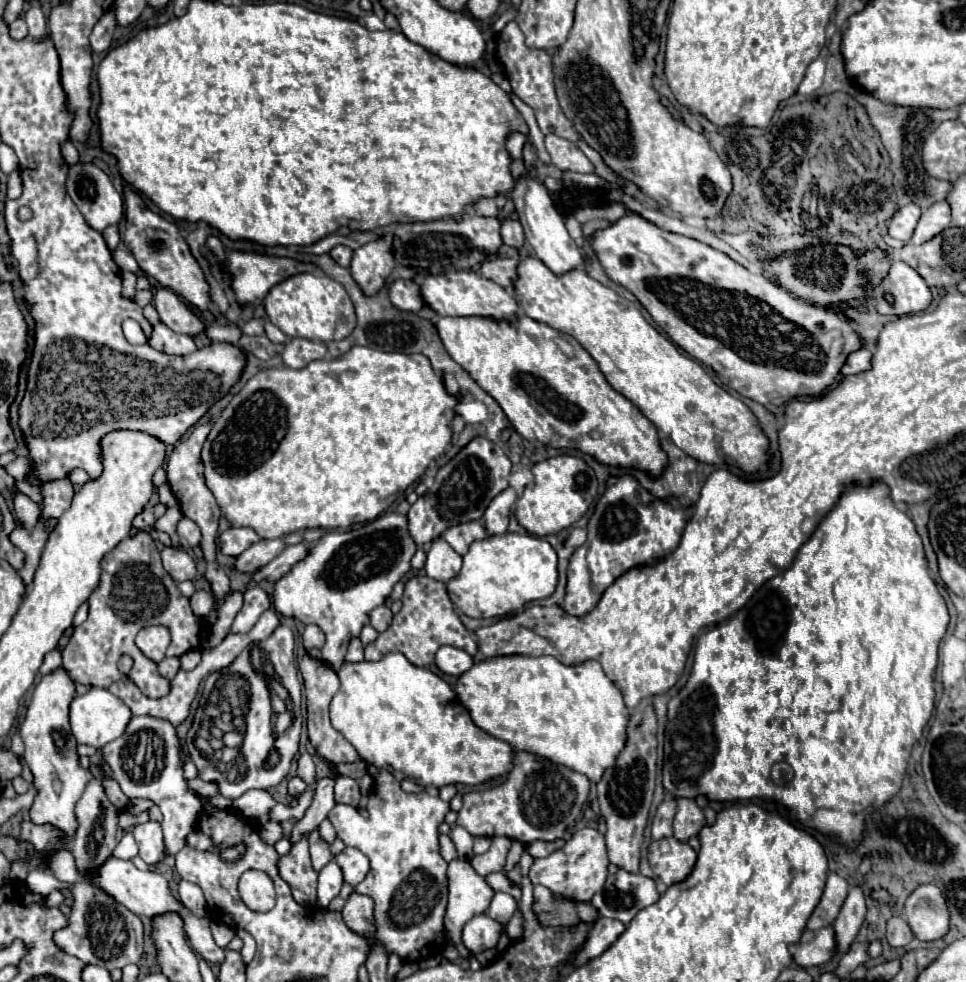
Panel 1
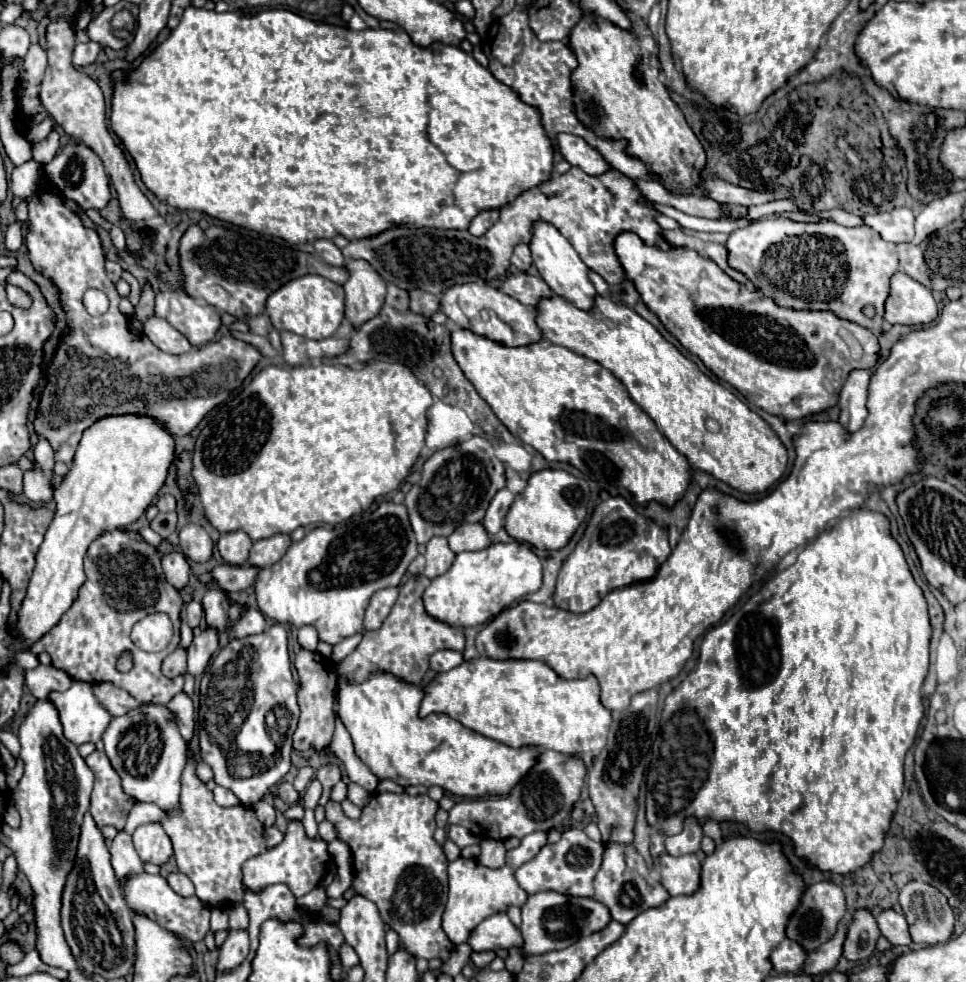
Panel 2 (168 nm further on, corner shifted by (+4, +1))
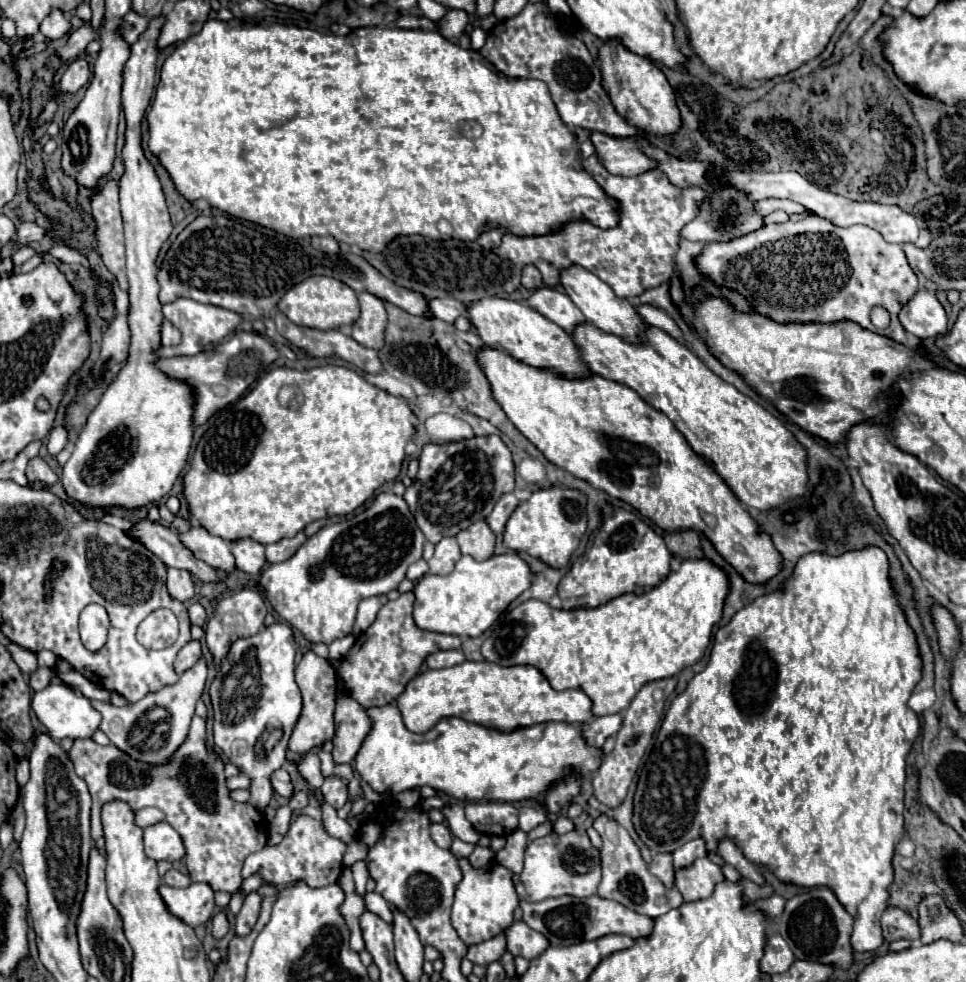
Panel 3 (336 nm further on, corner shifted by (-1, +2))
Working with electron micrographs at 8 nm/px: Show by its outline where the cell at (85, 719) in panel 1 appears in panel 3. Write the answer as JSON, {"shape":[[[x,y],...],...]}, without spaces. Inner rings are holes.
{"shape":[[[49,685],[49,687],[41,689],[41,691],[37,691],[33,695],[31,709],[35,711],[37,719],[43,723],[43,727],[47,729],[47,733],[55,741],[59,741],[63,737],[87,739],[87,737],[91,737],[99,729],[99,723],[101,723],[101,715],[99,715],[99,711],[95,711],[91,707],[89,699],[85,699],[83,695],[77,695],[75,691],[71,691],[65,685]]]}

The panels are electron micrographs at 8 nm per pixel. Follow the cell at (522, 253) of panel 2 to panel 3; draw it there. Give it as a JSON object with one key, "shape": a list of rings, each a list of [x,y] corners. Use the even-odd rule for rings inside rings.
{"shape":[[[525,267],[525,269],[523,269],[521,283],[523,283],[525,289],[535,291],[535,289],[539,289],[539,287],[543,285],[543,279],[541,279],[541,275],[539,275],[539,271],[537,271],[535,267]]]}

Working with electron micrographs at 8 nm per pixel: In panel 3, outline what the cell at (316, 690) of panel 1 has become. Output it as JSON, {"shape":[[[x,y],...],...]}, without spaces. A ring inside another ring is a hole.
{"shape":[[[307,651],[299,661],[299,665],[295,667],[295,681],[303,695],[303,711],[289,739],[289,749],[295,753],[309,753],[311,749],[321,747],[325,741],[333,739],[335,735],[333,711],[337,699],[337,677],[335,677],[335,669],[327,659],[317,657],[313,651]]]}

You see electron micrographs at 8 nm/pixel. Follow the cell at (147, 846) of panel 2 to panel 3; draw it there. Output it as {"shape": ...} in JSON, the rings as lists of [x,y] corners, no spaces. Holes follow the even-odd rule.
{"shape":[[[167,821],[145,827],[143,833],[145,833],[143,839],[145,839],[147,857],[151,857],[155,861],[159,861],[159,859],[179,861],[185,857],[185,847],[183,847],[181,835]]]}

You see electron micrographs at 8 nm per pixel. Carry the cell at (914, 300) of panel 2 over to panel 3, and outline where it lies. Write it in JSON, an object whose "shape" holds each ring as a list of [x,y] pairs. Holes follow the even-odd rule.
{"shape":[[[925,289],[915,293],[911,303],[907,303],[899,313],[899,319],[905,331],[919,339],[941,337],[947,333],[947,313],[935,293]]]}

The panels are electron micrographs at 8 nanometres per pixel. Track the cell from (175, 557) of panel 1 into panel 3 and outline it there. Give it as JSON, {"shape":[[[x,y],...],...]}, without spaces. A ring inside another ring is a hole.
{"shape":[[[167,569],[167,591],[173,599],[181,603],[187,603],[189,599],[193,599],[195,591],[193,591],[191,573],[183,569]]]}

